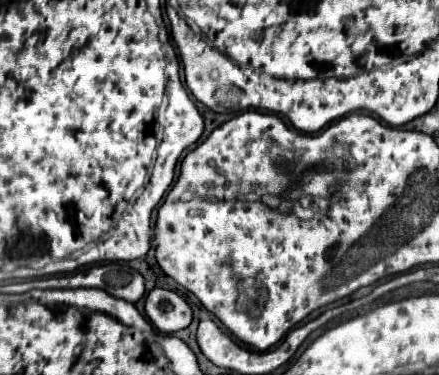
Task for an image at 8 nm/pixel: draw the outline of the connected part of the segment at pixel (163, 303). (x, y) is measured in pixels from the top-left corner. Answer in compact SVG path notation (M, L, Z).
M159 287L147 293L145 313L161 333L175 333L179 329L185 329L193 319L191 307L183 297L179 297L175 291Z

